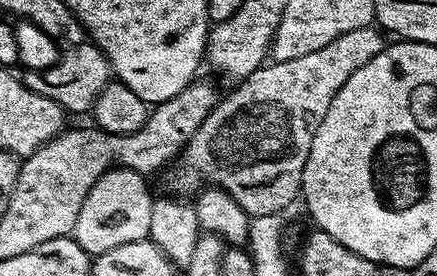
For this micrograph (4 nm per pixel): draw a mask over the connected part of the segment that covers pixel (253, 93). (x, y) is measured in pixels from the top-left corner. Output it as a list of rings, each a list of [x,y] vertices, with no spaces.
[[[375,25],[354,28],[354,32],[346,32],[338,36],[338,40],[330,40],[326,48],[310,52],[310,56],[298,56],[298,60],[285,62],[272,60],[255,70],[249,78],[232,88],[224,99],[221,97],[215,103],[204,123],[184,146],[178,163],[180,162],[180,174],[184,177],[185,188],[196,192],[201,189],[200,181],[211,184],[234,196],[234,200],[238,200],[238,204],[250,216],[287,211],[287,206],[295,198],[297,201],[301,193],[302,172],[306,168],[310,144],[314,140],[318,124],[325,122],[324,117],[332,107],[334,96],[338,96],[345,84],[360,73],[364,64],[374,60],[378,52],[385,50],[386,40],[383,37],[385,35]]]

